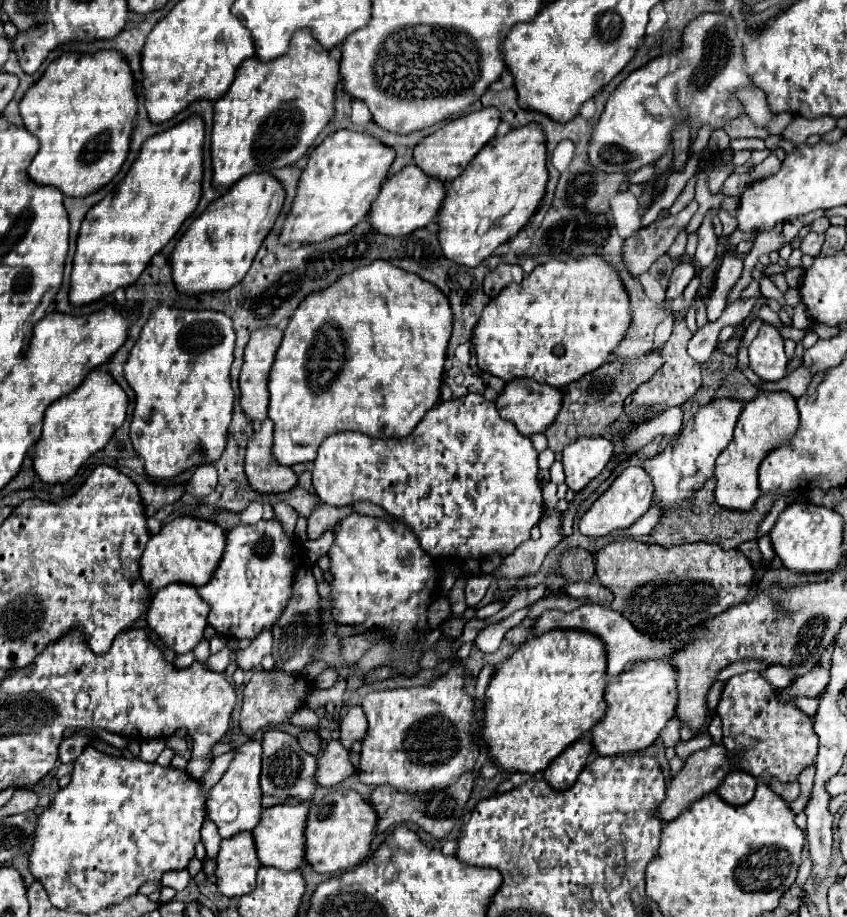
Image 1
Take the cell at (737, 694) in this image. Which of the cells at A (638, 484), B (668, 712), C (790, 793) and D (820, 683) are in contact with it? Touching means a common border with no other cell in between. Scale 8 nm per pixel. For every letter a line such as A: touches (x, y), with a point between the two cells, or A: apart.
A: apart
B: apart
C: touches (780, 780)
D: touches (781, 701)

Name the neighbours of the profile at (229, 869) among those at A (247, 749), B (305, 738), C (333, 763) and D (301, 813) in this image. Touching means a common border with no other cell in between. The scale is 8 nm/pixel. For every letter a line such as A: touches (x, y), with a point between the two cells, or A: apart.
A: touches (237, 833)
B: apart
C: apart
D: touches (255, 849)

